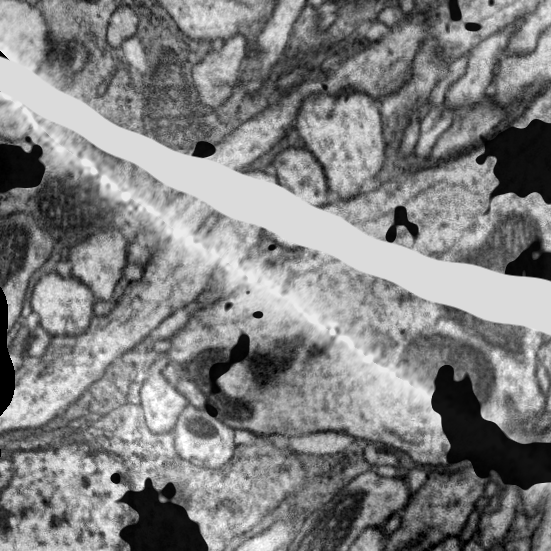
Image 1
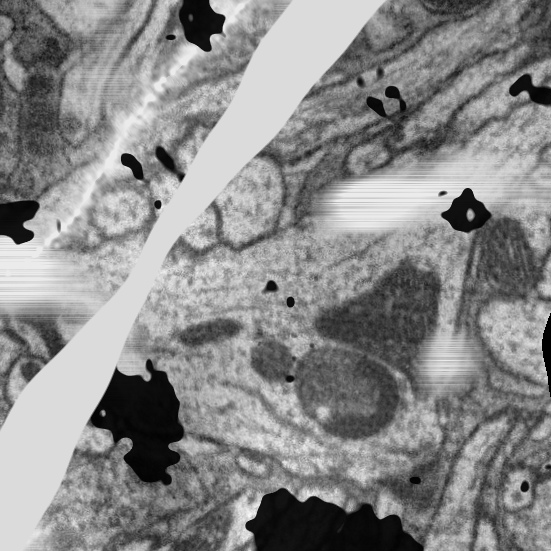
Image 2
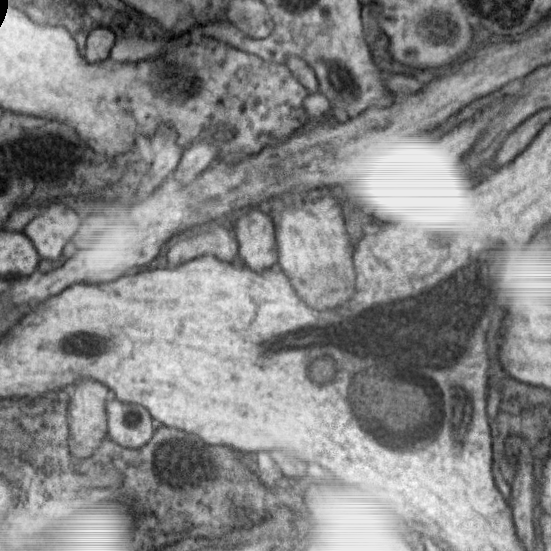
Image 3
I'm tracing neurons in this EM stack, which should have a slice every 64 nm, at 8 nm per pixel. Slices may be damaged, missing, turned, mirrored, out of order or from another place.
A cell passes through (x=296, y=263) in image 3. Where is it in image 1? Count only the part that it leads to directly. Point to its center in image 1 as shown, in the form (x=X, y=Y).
(x=346, y=132)

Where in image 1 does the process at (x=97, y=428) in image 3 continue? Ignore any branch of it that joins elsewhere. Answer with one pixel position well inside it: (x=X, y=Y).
(x=162, y=402)

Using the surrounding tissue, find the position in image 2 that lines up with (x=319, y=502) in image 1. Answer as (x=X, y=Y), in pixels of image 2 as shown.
(x=201, y=509)

